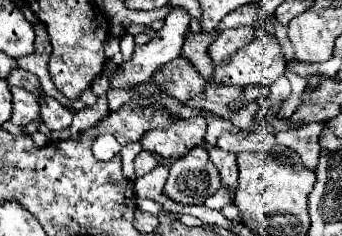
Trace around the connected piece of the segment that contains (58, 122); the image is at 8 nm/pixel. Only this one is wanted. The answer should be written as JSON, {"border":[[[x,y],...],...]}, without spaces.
{"border":[[[42,95],[38,99],[38,105],[40,105],[40,119],[42,119],[42,123],[46,123],[46,127],[50,131],[62,131],[62,129],[70,127],[70,123],[72,123],[70,109],[60,105],[54,97]]]}

